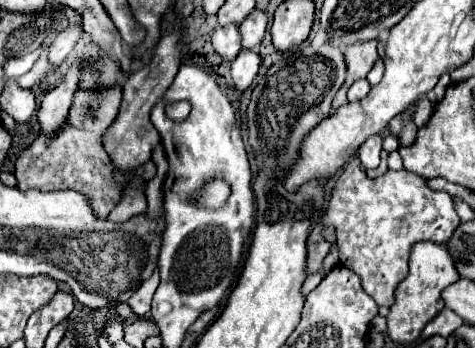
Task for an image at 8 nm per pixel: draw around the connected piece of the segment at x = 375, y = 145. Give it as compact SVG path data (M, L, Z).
M373 135L359 147L359 159L365 169L375 169L379 165L381 143L383 143L383 139L379 135Z

